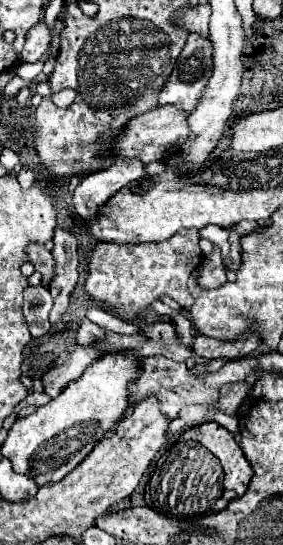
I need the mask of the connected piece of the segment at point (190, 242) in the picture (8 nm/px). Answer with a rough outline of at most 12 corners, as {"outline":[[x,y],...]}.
{"outline":[[198,229],[96,243],[84,291],[136,319],[160,297],[190,309]]}

